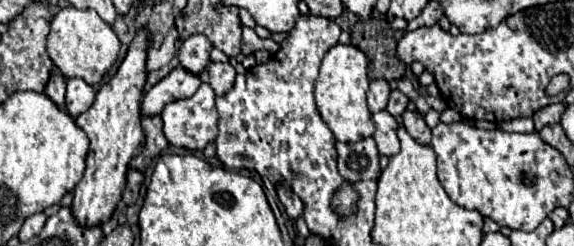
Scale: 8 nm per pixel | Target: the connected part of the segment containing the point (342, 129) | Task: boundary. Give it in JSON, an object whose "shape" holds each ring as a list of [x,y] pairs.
{"shape":[[[341,43],[335,45],[323,57],[319,77],[315,81],[315,101],[323,121],[333,131],[337,141],[359,141],[373,135],[371,111],[367,109],[365,101],[367,89],[369,89],[369,77],[367,77],[365,53],[353,45],[341,45]]]}

